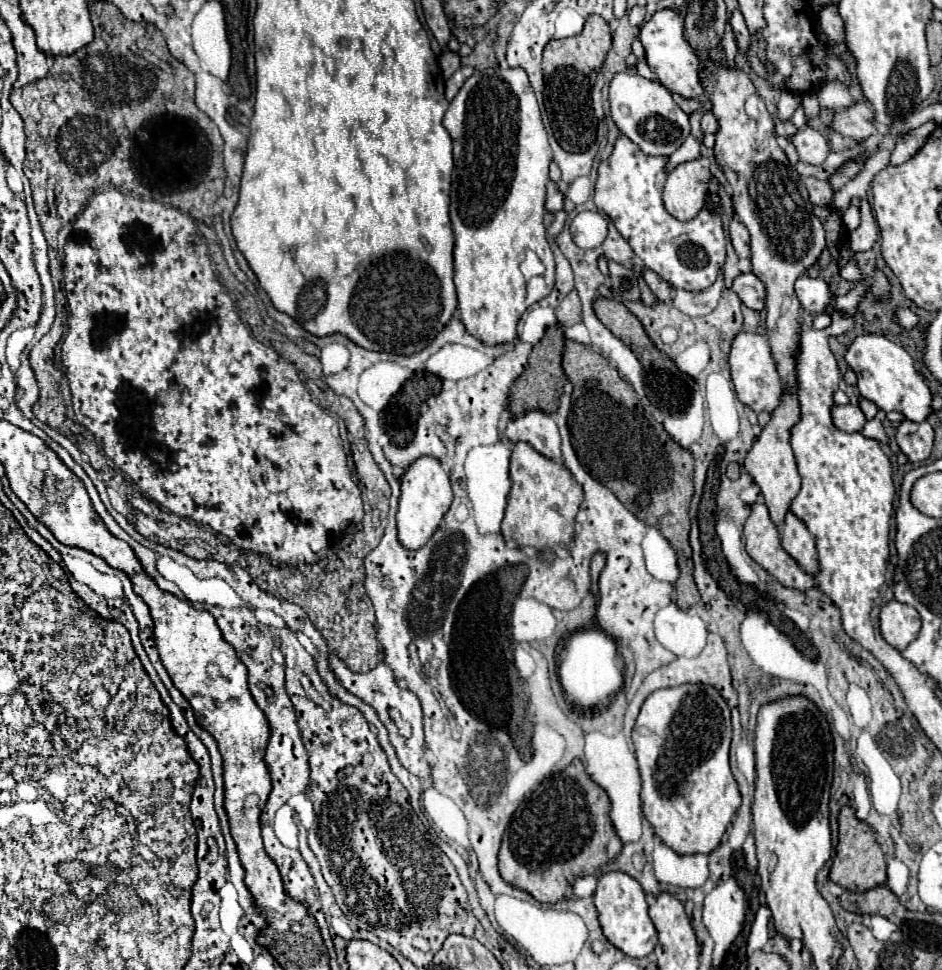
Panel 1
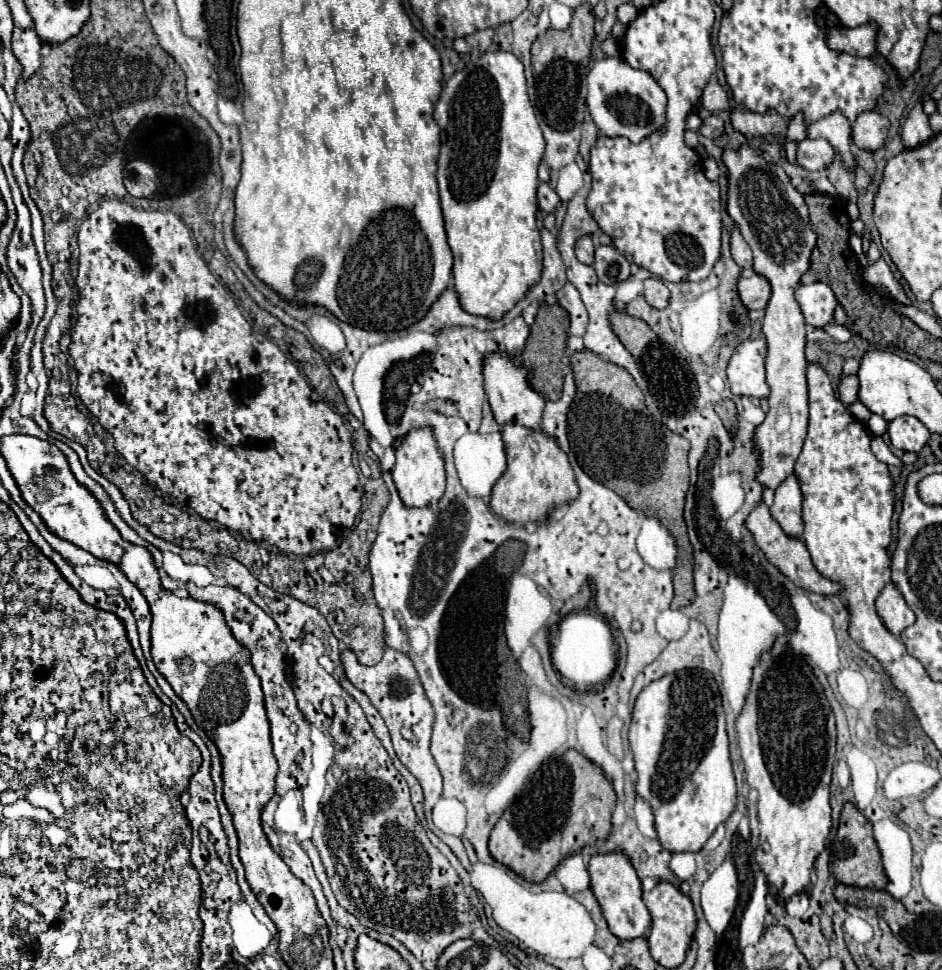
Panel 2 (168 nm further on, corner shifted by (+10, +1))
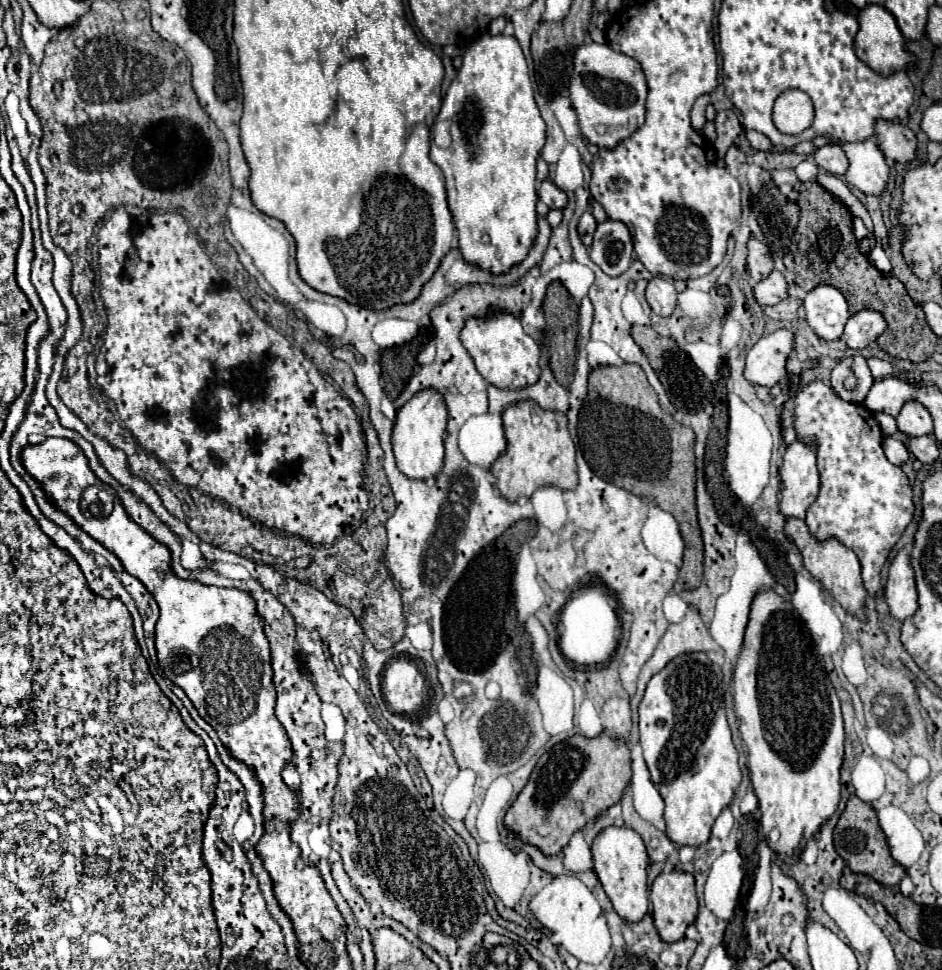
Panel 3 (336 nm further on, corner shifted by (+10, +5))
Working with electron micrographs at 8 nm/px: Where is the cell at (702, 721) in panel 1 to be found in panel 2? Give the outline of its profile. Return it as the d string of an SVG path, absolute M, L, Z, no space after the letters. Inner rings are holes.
M680 670L648 684L636 698L628 742L638 774L634 788L654 812L654 826L662 848L668 852L698 852L736 808L736 780L728 754L722 700L714 676L706 670Z

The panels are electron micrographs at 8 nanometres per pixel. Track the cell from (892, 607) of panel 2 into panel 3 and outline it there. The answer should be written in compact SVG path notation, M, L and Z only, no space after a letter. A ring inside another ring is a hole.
M902 548L890 566L890 576L886 584L886 602L890 612L898 620L906 620L916 612L918 606L918 592L914 570L910 564L910 552Z

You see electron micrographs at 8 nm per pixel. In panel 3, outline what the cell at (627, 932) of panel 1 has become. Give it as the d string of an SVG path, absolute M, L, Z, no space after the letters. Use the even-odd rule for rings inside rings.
M608 826L604 828L592 844L594 872L598 874L608 898L614 904L614 910L628 922L638 922L648 912L648 852L642 836L632 828Z

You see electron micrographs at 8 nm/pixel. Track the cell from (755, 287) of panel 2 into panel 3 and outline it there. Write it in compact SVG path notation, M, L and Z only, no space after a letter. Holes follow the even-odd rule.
M774 270L768 278L758 282L754 288L754 296L760 306L774 306L780 300L788 298L788 294L790 294L790 284L782 270Z

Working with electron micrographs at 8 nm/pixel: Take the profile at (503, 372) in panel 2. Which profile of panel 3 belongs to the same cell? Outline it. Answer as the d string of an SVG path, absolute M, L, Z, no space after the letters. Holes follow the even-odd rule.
M490 308L484 316L468 316L464 320L460 340L472 356L476 370L494 386L516 390L536 382L540 376L540 346L524 332L520 316L498 308Z

